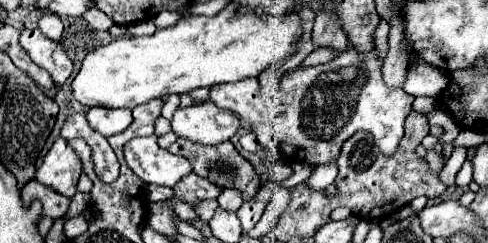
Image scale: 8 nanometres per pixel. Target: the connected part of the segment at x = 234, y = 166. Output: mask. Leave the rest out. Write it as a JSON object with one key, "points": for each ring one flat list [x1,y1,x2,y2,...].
{"points":[[178,139,174,145,168,147,170,153,176,153,176,155,184,155,192,167,194,167,194,173,200,175,200,177,206,177,210,183,216,183,216,187,220,189,236,189,242,193,244,201,252,201,260,189,260,181,254,177,254,167,236,151,236,147,232,145,232,141,226,141,226,143,220,143,216,147,206,147,206,145,200,145,200,143,194,143,194,141,188,141,188,139]]}

